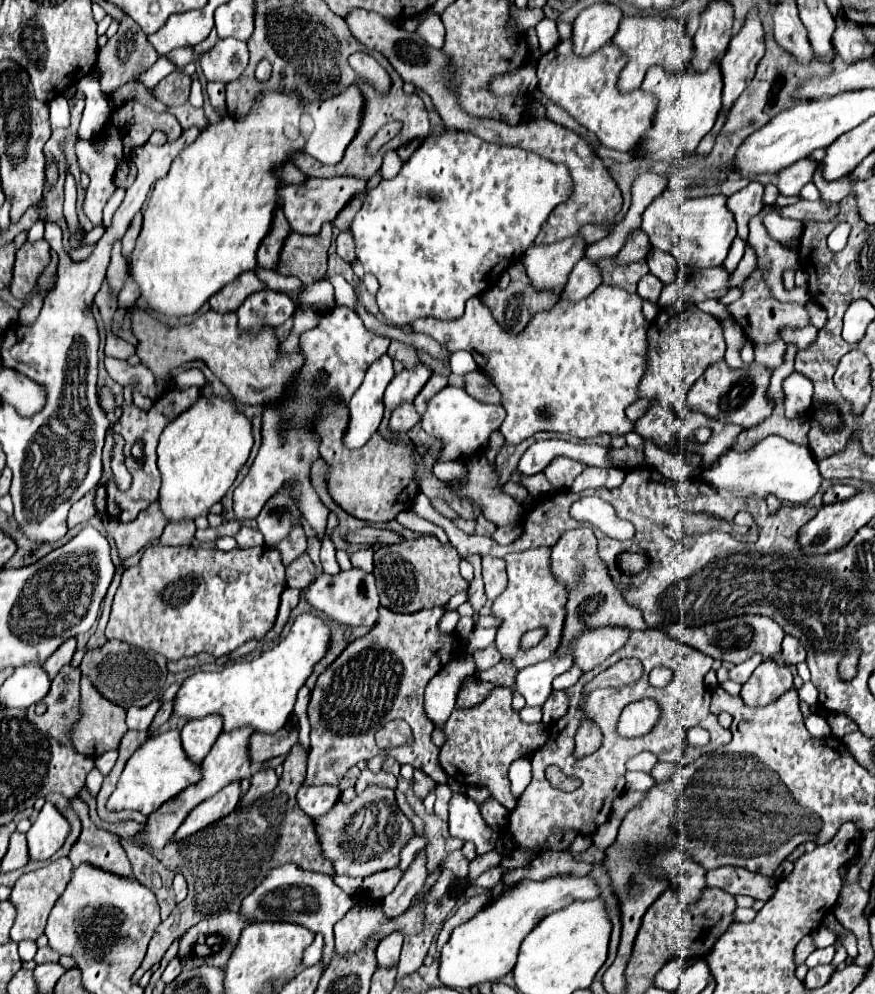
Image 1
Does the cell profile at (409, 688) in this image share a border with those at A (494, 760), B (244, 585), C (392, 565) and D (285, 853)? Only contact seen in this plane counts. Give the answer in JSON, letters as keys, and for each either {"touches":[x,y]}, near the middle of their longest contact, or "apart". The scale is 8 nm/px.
{"A":{"touches":[441,766]},"B":"apart","C":{"touches":[409,613]},"D":{"touches":[306,767]}}

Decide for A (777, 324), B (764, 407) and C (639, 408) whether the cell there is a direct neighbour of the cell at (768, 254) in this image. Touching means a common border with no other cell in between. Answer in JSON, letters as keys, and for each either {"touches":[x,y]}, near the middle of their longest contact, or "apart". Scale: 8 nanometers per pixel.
{"A":{"touches":[772,293]},"B":"apart","C":"apart"}

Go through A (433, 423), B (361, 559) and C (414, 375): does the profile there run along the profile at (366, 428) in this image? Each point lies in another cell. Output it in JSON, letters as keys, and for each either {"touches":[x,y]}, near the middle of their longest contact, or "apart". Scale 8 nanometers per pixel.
{"A":"apart","B":"apart","C":{"touches":[385,390]}}

